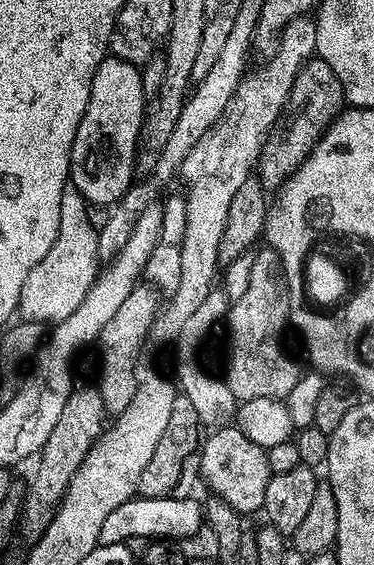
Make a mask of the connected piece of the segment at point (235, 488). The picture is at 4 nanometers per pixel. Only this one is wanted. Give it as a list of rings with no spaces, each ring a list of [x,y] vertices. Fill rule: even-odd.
[[[217,427],[204,440],[200,454],[200,479],[219,498],[225,499],[241,516],[248,517],[259,512],[266,501],[267,483],[273,473],[268,464],[268,452],[254,445],[240,432],[239,427]]]

